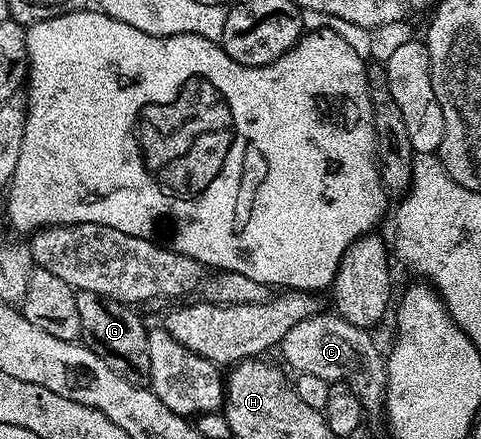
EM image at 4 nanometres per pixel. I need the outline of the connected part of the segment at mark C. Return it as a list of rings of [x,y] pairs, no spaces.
[[[316,312],[312,318],[293,324],[281,343],[283,358],[300,374],[321,376],[328,384],[346,383],[361,400],[368,415],[384,409],[387,396],[387,360],[384,351],[375,347],[368,331],[349,324],[334,312]]]

